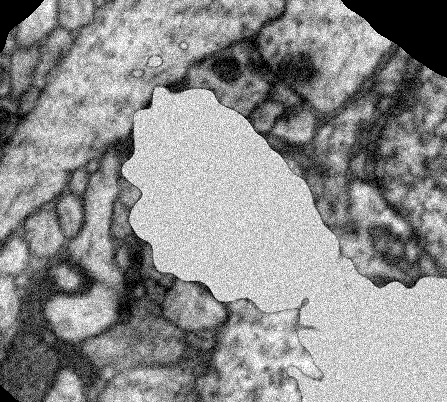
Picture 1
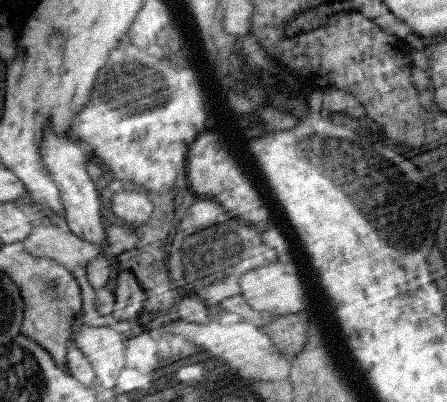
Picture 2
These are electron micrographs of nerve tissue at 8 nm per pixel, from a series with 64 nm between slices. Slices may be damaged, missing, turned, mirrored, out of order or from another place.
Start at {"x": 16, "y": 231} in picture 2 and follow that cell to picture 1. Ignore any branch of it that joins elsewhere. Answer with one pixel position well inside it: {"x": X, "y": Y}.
{"x": 59, "y": 44}

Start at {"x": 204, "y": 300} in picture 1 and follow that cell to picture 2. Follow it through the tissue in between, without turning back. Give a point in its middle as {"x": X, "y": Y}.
{"x": 284, "y": 290}

